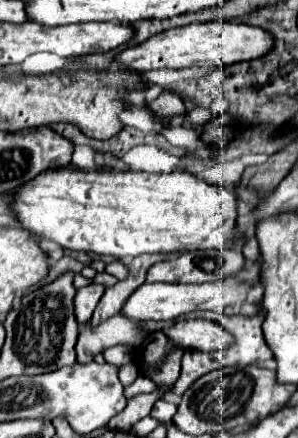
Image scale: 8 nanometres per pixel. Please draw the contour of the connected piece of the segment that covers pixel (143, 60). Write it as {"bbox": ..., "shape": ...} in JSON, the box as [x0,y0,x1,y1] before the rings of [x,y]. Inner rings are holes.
{"bbox":[117,20,273,72],"shape":[[[213,20],[161,32],[139,46],[123,50],[117,56],[117,60],[121,60],[127,68],[137,72],[161,70],[161,68],[189,68],[189,66],[229,66],[235,62],[261,58],[265,56],[265,52],[269,52],[269,48],[273,48],[273,36],[269,36],[267,30],[239,22]]]}

